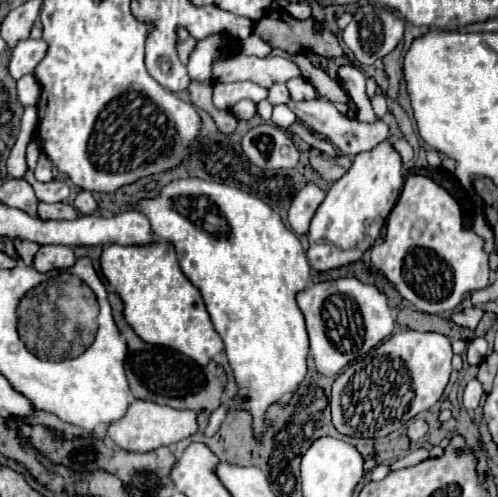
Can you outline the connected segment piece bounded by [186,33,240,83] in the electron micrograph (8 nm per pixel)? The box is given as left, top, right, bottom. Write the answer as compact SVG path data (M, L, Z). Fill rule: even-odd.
M214 33L200 39L188 59L188 75L192 81L212 83L212 63L224 61L240 51L240 41L228 33Z

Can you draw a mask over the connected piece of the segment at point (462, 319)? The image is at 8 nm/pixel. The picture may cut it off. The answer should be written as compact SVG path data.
M468 307L468 309L462 309L460 313L452 313L450 319L460 325L460 327L468 327L468 329L476 329L478 321L482 319L482 309L478 307Z

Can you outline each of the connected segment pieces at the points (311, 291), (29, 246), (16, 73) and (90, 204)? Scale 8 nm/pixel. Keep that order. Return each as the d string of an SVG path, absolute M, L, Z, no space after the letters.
M356 277L316 283L298 293L296 299L306 317L306 327L310 335L310 355L314 357L316 369L326 377L336 377L348 363L352 363L358 357L364 357L372 347L376 347L380 341L394 333L394 317L390 313L386 295L382 295L374 285L364 285Z
M14 239L14 247L16 247L16 253L20 255L20 259L24 261L24 265L32 265L32 259L40 245L32 243L32 241L24 241L24 239Z
M26 39L20 41L12 51L10 51L10 75L14 79L20 79L22 75L34 75L36 65L40 59L44 59L48 51L48 45L44 39Z
M80 191L80 193L76 195L76 199L74 199L74 207L76 207L82 215L90 215L90 213L94 213L94 211L98 209L98 205L96 205L96 201L94 201L94 197L92 197L90 191Z

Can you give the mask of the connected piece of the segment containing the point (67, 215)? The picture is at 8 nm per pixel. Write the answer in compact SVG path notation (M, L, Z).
M38 203L38 217L42 217L42 219L76 219L78 211L68 203Z

